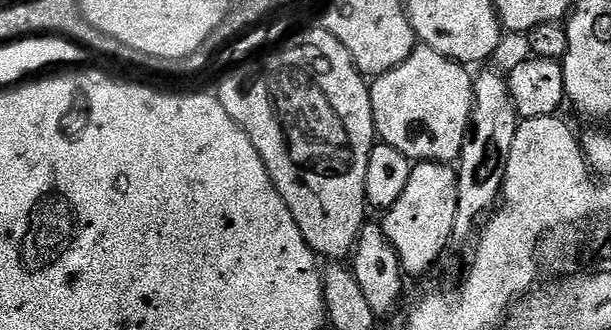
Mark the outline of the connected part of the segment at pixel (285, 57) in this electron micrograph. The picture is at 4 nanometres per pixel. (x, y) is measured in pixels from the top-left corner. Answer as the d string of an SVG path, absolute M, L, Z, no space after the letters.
M321 28L307 29L294 50L282 52L278 48L273 52L263 53L257 60L246 60L238 65L240 66L236 67L235 70L230 70L223 76L222 83L218 86L216 97L219 104L224 108L224 112L228 112L228 116L232 116L232 120L236 120L238 127L250 137L256 152L260 152L260 156L264 160L264 168L268 168L268 176L272 176L272 184L276 188L276 192L280 192L284 204L288 204L288 212L292 212L296 224L300 224L300 232L304 232L304 240L310 249L322 260L349 259L354 253L354 246L358 242L362 227L368 221L368 215L366 215L366 210L368 211L366 177L368 176L370 153L376 145L372 100L370 99L367 79L356 68L348 48L344 48L344 44L340 44L340 40L336 40L336 36L332 36Z

